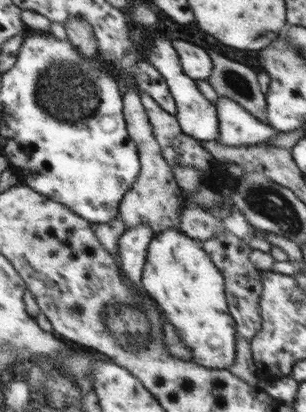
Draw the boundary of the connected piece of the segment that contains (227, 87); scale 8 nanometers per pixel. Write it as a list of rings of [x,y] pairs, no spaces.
[[[209,51],[209,58],[212,68],[205,81],[217,96],[235,100],[245,111],[265,124],[266,101],[259,90],[257,71],[215,51]]]

